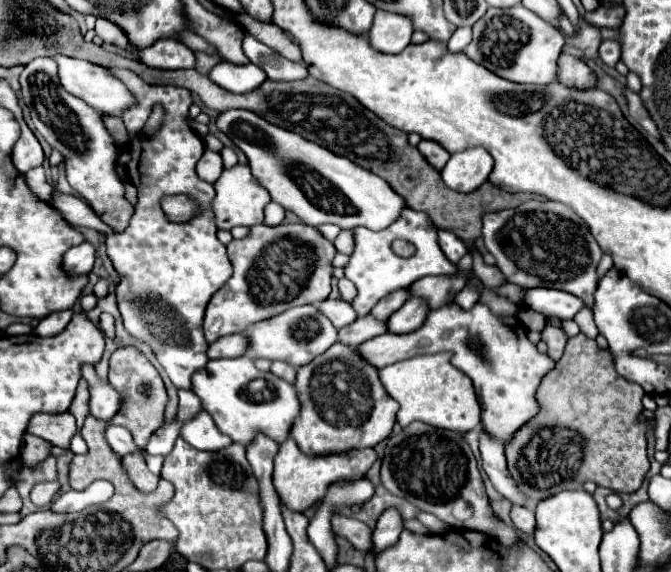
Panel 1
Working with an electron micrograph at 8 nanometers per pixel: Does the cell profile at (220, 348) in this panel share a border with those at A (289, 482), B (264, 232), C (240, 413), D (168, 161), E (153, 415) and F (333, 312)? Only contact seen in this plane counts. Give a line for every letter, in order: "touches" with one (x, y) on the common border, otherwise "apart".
A: apart
B: touches (225, 335)
C: touches (226, 357)
D: touches (206, 352)
E: apart
F: apart

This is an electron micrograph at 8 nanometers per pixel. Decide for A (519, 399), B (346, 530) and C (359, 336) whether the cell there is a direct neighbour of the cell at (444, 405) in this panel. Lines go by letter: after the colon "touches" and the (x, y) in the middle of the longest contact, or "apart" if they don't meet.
A: touches (455, 366)
B: apart
C: apart

